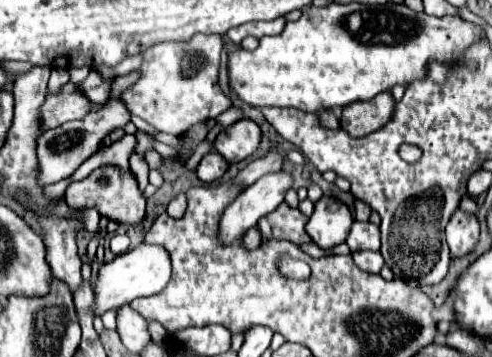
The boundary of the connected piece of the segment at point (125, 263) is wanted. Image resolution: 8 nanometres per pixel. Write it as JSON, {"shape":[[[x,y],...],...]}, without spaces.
{"shape":[[[141,244],[125,254],[119,254],[111,262],[103,262],[97,272],[97,278],[93,280],[93,292],[95,292],[93,316],[101,316],[107,310],[133,302],[135,298],[159,294],[167,286],[169,278],[171,278],[171,258],[163,246]]]}

